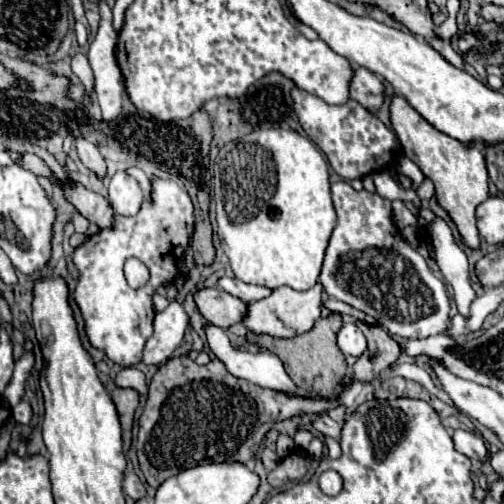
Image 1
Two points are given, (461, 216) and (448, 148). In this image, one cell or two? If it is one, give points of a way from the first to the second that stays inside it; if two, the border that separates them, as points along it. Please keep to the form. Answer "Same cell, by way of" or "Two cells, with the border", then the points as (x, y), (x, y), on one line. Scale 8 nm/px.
Same cell, by way of (463, 214)

